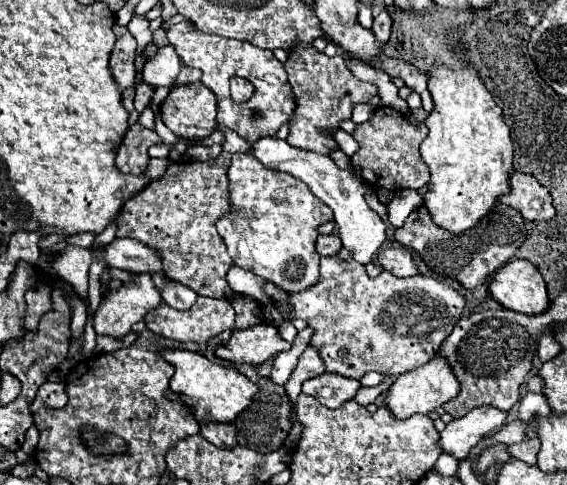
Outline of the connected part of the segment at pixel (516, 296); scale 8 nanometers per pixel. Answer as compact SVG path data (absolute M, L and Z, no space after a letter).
M524 259L510 261L494 273L490 295L502 307L524 315L544 313L550 305L544 277L530 261Z

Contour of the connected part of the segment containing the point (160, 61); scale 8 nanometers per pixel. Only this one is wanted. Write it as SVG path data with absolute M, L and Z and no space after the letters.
M166 45L158 51L158 55L154 59L150 59L144 65L142 77L146 83L152 83L154 87L160 87L160 85L170 87L170 85L174 85L180 67L182 67L182 63L180 63L176 49L172 45Z

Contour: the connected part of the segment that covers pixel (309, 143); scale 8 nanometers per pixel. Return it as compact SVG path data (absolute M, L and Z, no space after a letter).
M294 43L294 47L288 51L284 69L288 73L288 83L294 91L296 101L296 111L290 119L290 135L286 141L296 149L330 155L334 149L338 149L334 133L340 129L340 123L352 117L354 105L368 103L378 89L356 79L340 55L328 57L322 51L316 51L316 47L310 43Z

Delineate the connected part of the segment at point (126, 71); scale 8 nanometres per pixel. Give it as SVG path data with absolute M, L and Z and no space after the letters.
M114 25L116 33L116 45L110 55L110 69L114 75L114 81L120 85L120 89L134 87L134 55L136 55L136 39L130 35L126 27Z

